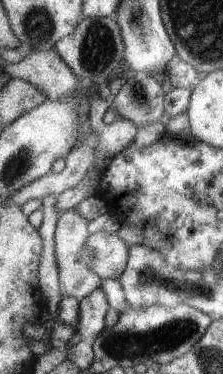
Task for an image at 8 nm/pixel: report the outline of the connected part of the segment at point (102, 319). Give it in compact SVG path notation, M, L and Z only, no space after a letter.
M102 287L80 301L80 318L74 330L82 340L97 337L106 328L106 312L110 307L108 295Z

